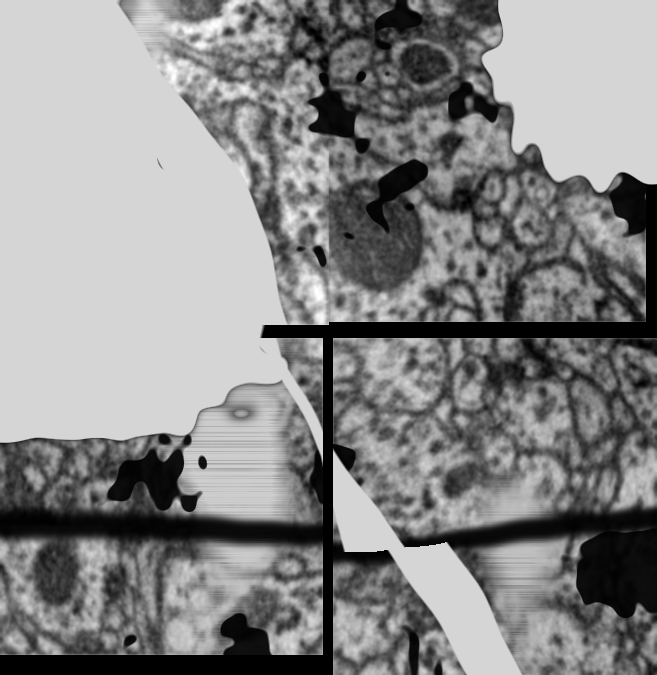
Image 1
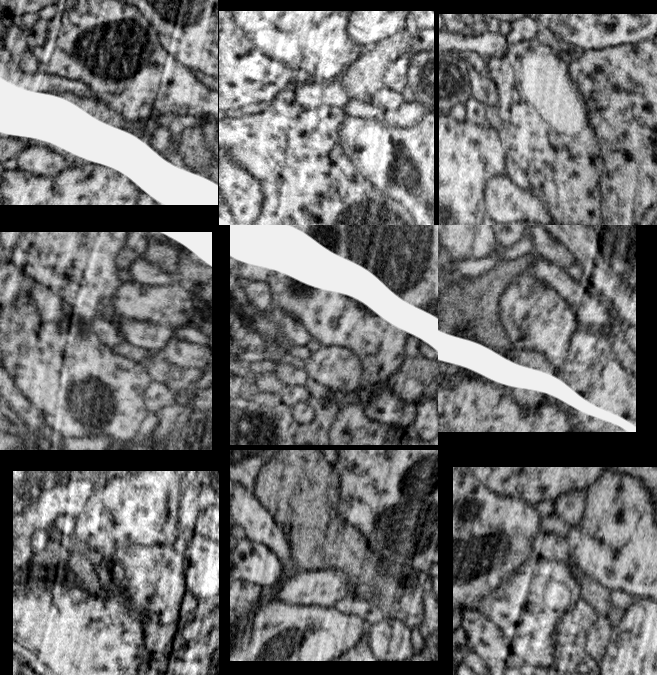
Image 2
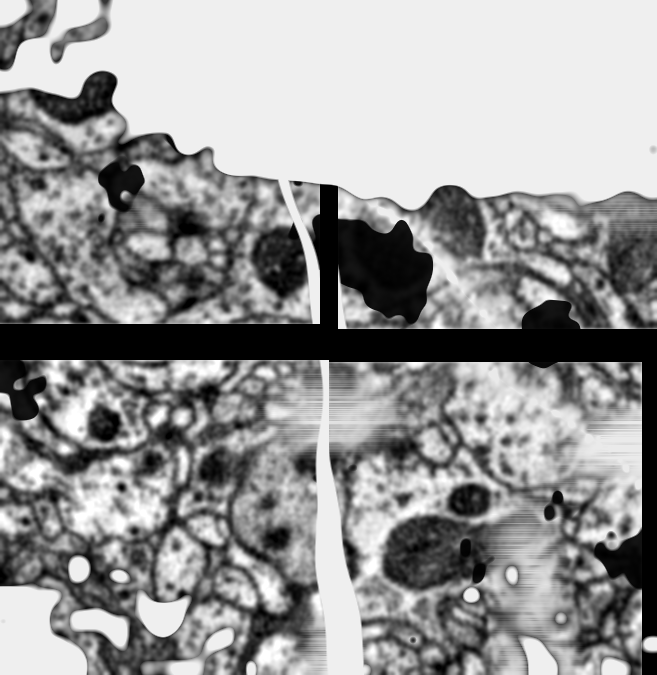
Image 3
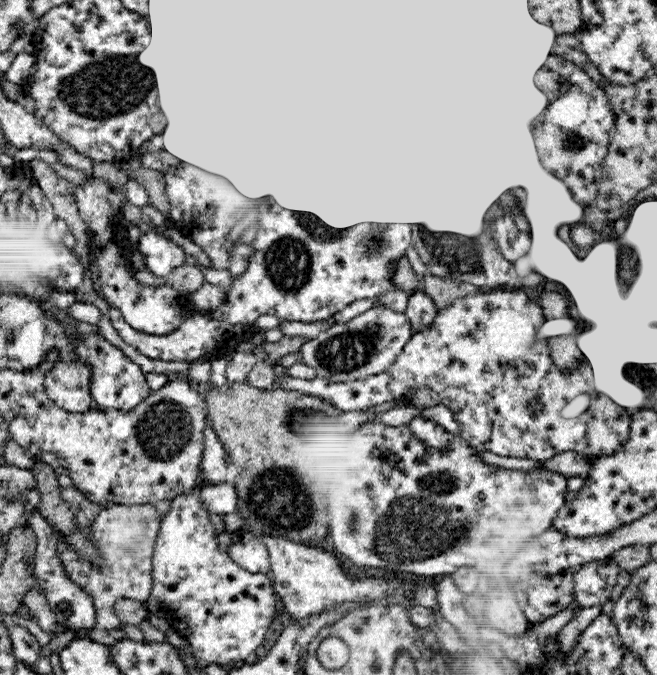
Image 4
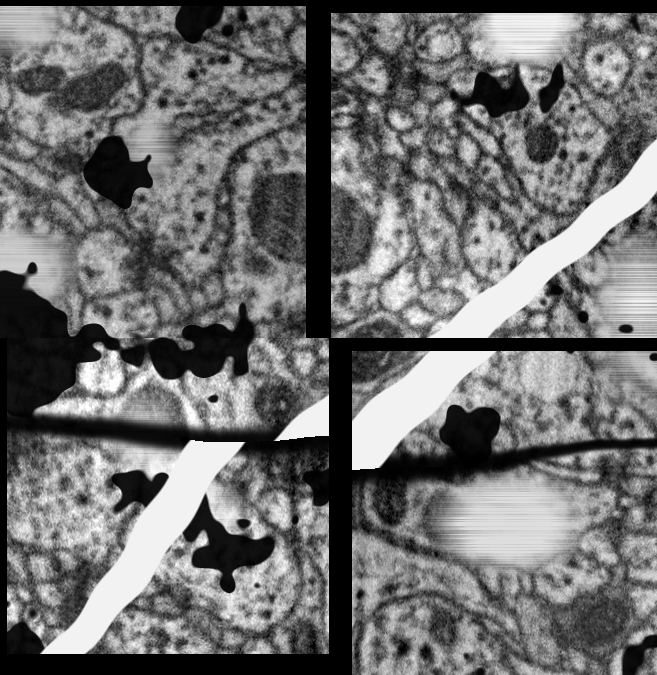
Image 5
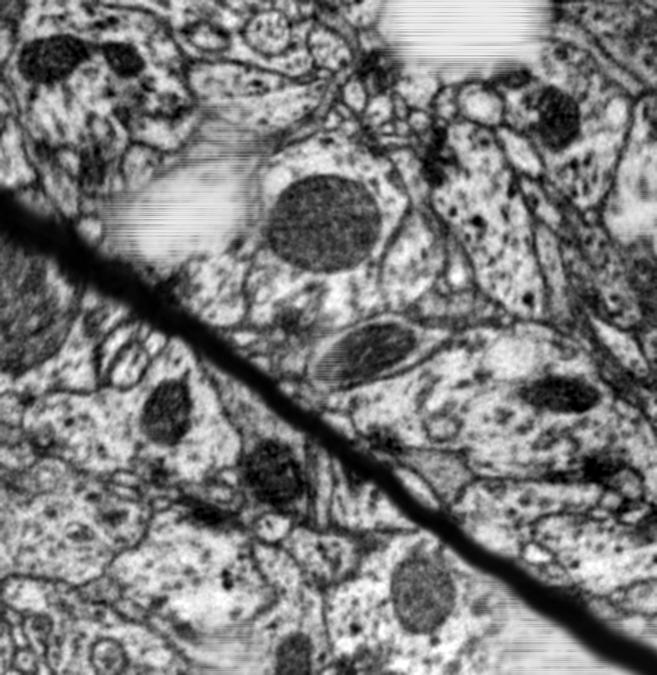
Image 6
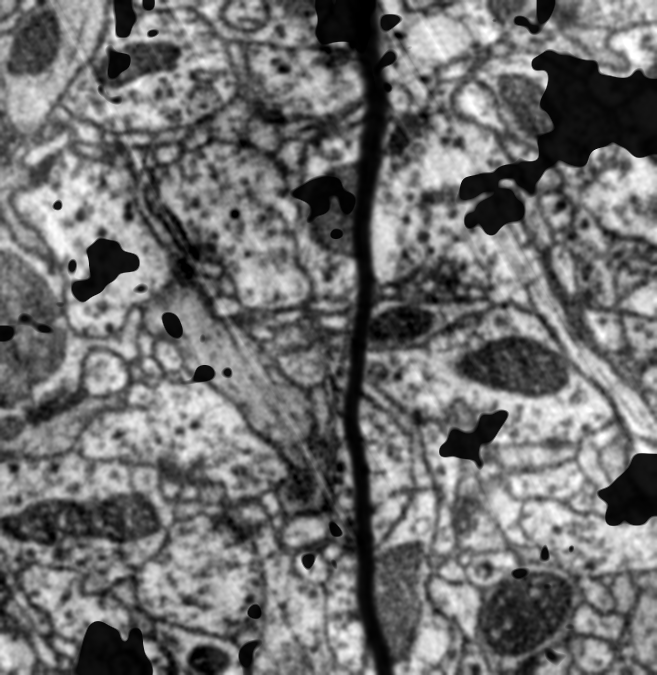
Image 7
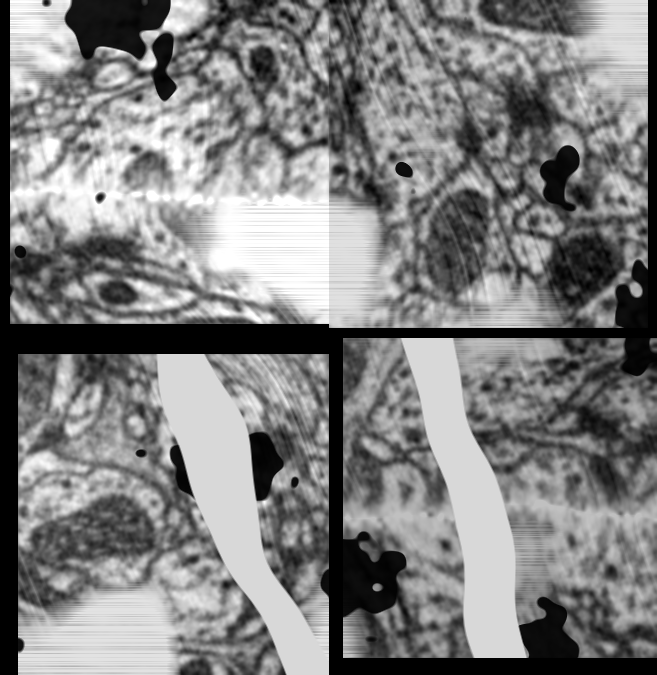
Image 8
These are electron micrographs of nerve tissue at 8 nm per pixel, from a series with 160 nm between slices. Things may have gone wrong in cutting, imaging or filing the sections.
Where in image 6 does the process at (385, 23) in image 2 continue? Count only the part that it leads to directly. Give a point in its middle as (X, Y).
(329, 50)

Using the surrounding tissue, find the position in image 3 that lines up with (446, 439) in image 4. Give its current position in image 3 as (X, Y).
(454, 467)

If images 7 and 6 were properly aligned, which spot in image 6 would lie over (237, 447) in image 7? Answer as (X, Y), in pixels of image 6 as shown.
(207, 433)

